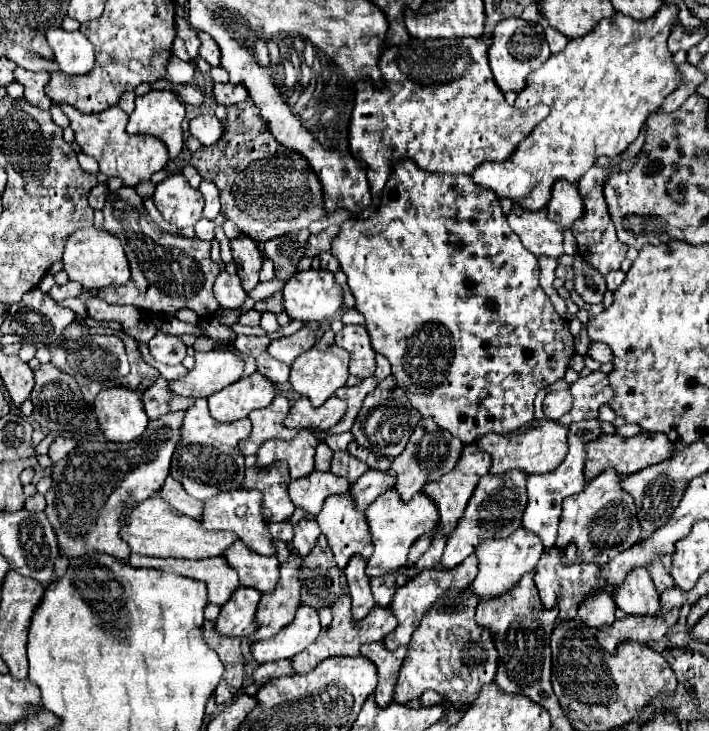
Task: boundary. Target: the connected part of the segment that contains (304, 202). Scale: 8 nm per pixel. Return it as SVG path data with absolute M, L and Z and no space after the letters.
M250 98L228 106L226 110L228 110L228 128L224 136L212 146L202 146L190 156L190 164L198 170L198 174L206 180L212 180L218 186L222 214L228 220L232 220L240 230L246 228L246 234L252 236L256 242L266 242L270 238L308 228L314 220L322 218L326 214L326 208L322 208L322 184L318 184L318 176L314 170L310 170L306 158L278 144L274 136L270 136L266 122L262 120L256 104Z

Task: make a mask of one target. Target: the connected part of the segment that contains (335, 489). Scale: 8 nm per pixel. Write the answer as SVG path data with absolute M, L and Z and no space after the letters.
M314 470L310 476L302 480L292 480L288 486L290 498L296 506L308 510L310 514L318 514L322 510L324 500L330 494L342 494L350 488L350 482L334 472L318 472Z

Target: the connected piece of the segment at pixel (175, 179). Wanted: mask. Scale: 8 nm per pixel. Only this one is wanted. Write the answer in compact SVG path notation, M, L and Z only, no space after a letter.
M172 174L156 186L152 196L156 208L166 222L176 224L176 228L194 226L202 218L204 198L202 194L188 184L182 174Z

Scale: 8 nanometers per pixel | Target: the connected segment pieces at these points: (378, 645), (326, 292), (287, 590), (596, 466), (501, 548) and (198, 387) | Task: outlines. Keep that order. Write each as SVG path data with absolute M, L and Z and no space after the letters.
M382 640L380 642L370 642L370 644L362 644L360 654L370 658L376 668L378 668L378 686L374 692L376 704L378 706L388 706L388 702L394 696L394 686L396 686L396 678L398 678L398 670L402 666L402 660L406 658L408 646L396 648L396 650L388 650Z
M328 270L296 272L282 288L284 310L300 322L322 322L342 308L342 288Z
M292 550L290 560L280 566L280 580L276 584L276 590L260 598L256 610L258 628L256 632L252 632L252 636L248 636L250 644L254 644L254 640L264 640L274 636L294 618L294 612L300 606L300 578L298 578L300 566L302 558Z
M642 432L638 436L632 438L624 438L620 434L602 434L598 440L594 440L592 444L586 444L586 480L596 478L600 472L604 472L606 468L614 468L618 470L620 476L628 476L638 472L640 468L658 464L666 458L670 458L674 454L674 444L670 444L668 436L662 436L662 432L652 434L652 432Z
M522 526L518 528L518 532L514 532L514 536L506 538L506 540L486 540L486 542L482 542L476 550L478 576L470 584L470 590L474 594L478 594L480 598L500 596L500 594L508 592L522 578L522 574L536 568L542 552L544 552L542 540L538 540L538 536L534 536L534 532L532 534L526 532Z
M228 350L196 352L196 366L184 378L170 382L174 394L208 398L210 394L222 390L224 386L240 380L244 370L244 360Z

